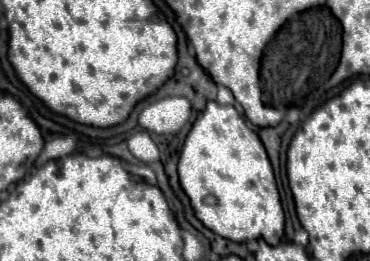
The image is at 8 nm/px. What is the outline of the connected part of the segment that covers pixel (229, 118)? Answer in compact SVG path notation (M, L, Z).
M210 101L206 105L206 109L194 121L184 141L178 161L178 177L180 187L184 189L184 193L190 199L190 205L194 207L196 219L200 219L206 229L234 243L246 243L258 237L262 237L268 245L280 243L284 235L284 211L280 205L280 195L276 189L268 155L258 135L248 129L246 121L238 115L238 111L232 105L218 105L216 101Z

